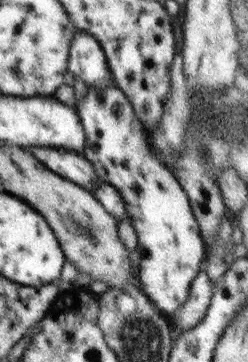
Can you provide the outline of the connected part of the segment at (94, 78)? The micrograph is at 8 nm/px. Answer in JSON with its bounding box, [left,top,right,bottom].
[68,30,111,87]

